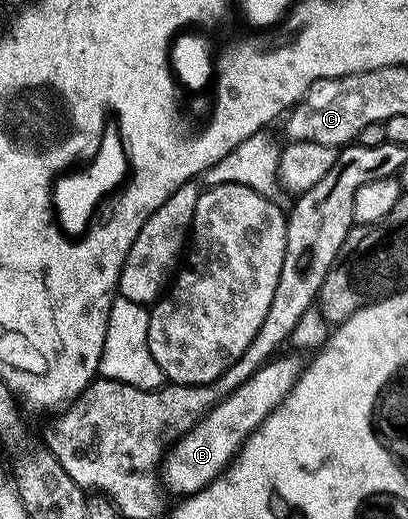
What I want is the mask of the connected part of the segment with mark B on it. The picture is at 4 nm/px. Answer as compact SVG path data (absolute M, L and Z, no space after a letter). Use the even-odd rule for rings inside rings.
M276 356L274 359L268 361L267 364L261 366L248 381L243 383L239 389L234 389L219 404L214 405L208 411L206 417L202 417L181 440L176 441L167 450L161 466L161 481L172 494L174 494L173 492L183 493L182 495L199 493L209 483L216 481L227 470L227 466L235 460L235 456L239 453L239 449L243 444L249 439L249 435L253 435L253 431L257 431L257 427L261 427L263 420L290 395L293 387L298 383L299 377L303 374L305 361L302 361L299 357L283 356Z

